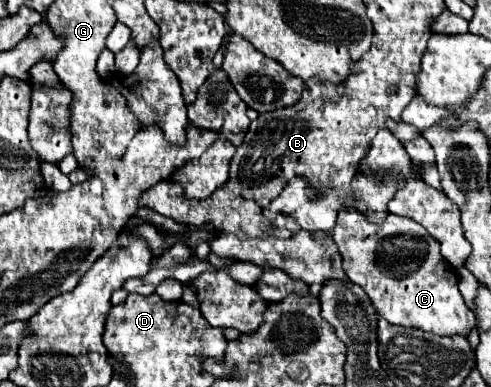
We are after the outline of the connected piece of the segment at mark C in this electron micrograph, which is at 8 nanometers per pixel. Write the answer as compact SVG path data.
M341 208L337 214L337 224L333 228L333 240L343 256L349 280L359 284L367 292L377 314L387 322L407 328L419 328L439 336L469 336L469 332L475 328L475 314L467 308L457 288L457 270L453 270L449 262L445 262L439 252L439 242L421 224L397 214L389 214L383 224L373 224L357 208Z

